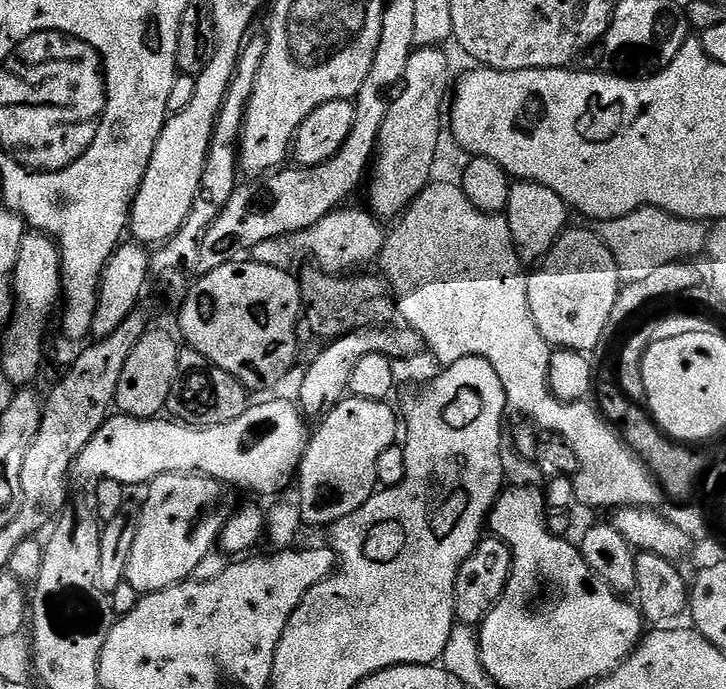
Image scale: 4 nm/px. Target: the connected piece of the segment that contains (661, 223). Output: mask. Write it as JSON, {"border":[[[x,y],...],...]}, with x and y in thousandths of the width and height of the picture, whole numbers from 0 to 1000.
{"border":[[[880,302],[857,316],[820,321],[821,344],[846,369],[851,398],[860,412],[880,409],[917,380],[953,377],[975,357],[978,331],[963,319],[941,319],[905,302]]]}

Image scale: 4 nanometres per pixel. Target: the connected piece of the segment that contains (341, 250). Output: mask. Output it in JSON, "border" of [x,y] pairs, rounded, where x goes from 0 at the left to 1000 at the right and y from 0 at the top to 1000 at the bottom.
{"border":[[[471,299],[444,316],[433,328],[420,335],[401,337],[383,345],[366,347],[350,357],[344,374],[353,383],[376,386],[379,390],[404,393],[406,385],[424,372],[433,374],[431,382],[453,398],[471,398],[474,392],[512,382],[522,373],[529,360],[532,341],[528,324],[511,306],[499,302]]]}

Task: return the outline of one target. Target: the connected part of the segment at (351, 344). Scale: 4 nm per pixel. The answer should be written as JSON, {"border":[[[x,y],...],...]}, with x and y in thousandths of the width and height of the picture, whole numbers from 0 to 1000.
{"border":[[[561,473],[550,475],[541,475],[539,479],[492,479],[448,498],[446,507],[431,520],[430,530],[420,537],[419,547],[413,552],[410,591],[420,605],[445,607],[471,579],[471,570],[482,554],[482,543],[488,543],[488,531],[493,531],[493,525],[499,525],[499,520],[504,520],[511,511],[532,517],[541,525],[567,522],[572,517],[585,515],[581,485]]]}

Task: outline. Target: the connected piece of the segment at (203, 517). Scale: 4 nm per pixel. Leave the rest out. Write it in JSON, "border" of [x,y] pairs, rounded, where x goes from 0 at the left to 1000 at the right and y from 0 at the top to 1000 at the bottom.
{"border":[[[230,685],[209,695],[201,714],[204,721],[190,737],[185,792],[171,835],[194,862],[222,859],[260,840],[273,816],[295,801],[311,753],[310,704],[288,691]]]}

